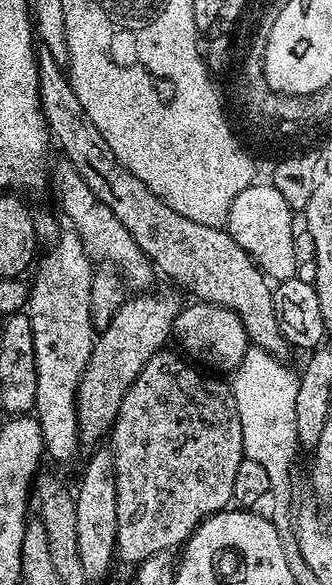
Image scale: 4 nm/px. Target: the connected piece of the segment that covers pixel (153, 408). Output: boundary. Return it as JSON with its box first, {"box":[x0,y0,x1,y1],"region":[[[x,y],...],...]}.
{"box":[111,350,245,566],"region":[[[162,350],[157,352],[153,357],[147,362],[147,366],[143,366],[143,370],[135,378],[135,382],[131,387],[128,388],[124,398],[122,399],[122,404],[119,406],[117,419],[114,420],[111,427],[111,439],[113,438],[113,444],[111,443],[111,451],[113,453],[113,469],[115,470],[115,490],[117,491],[117,509],[119,510],[119,526],[117,527],[117,555],[116,559],[121,560],[125,564],[130,564],[130,566],[136,566],[142,564],[147,558],[151,558],[155,554],[160,552],[169,552],[173,550],[173,547],[184,545],[185,541],[188,540],[189,535],[194,532],[199,525],[201,525],[209,516],[214,516],[216,512],[224,512],[234,503],[233,491],[235,490],[235,473],[239,471],[239,462],[245,459],[245,451],[243,450],[243,426],[239,422],[239,410],[237,409],[237,403],[235,402],[235,394],[233,393],[232,387],[228,383],[225,384],[221,380],[216,380],[213,376],[204,376],[197,368],[192,368],[187,361],[184,360],[186,357],[184,355],[176,356],[175,353],[169,352],[170,350]]]}

